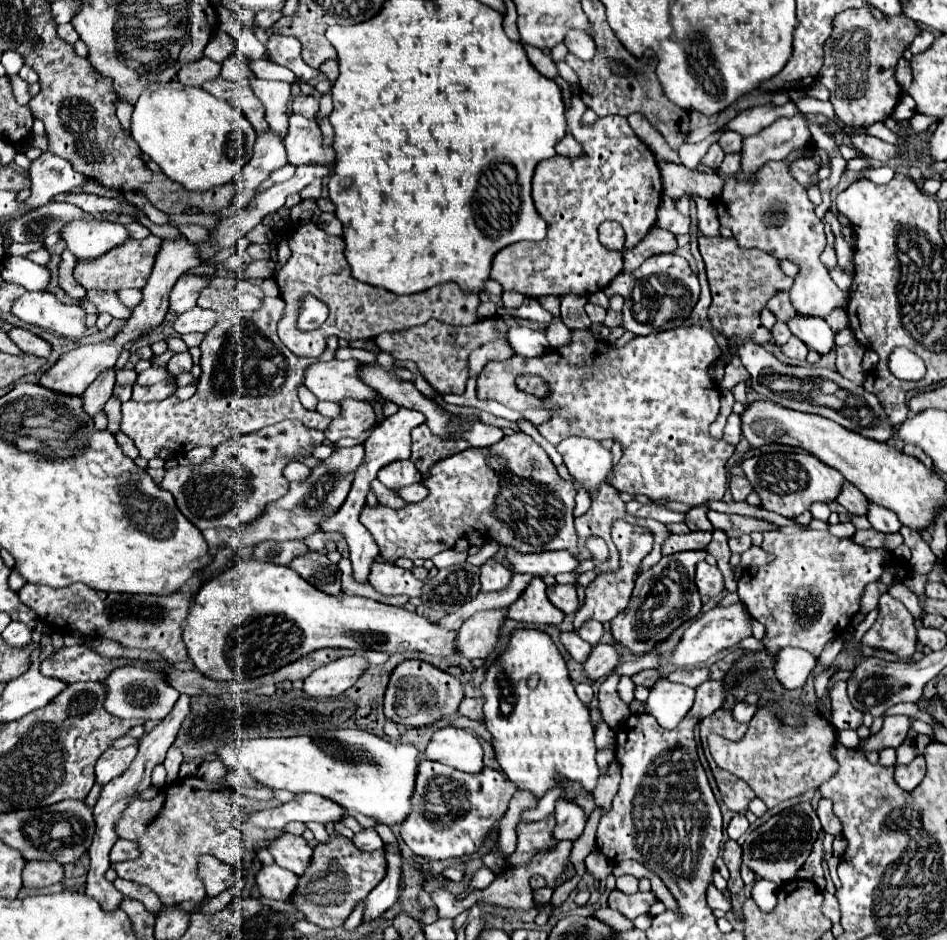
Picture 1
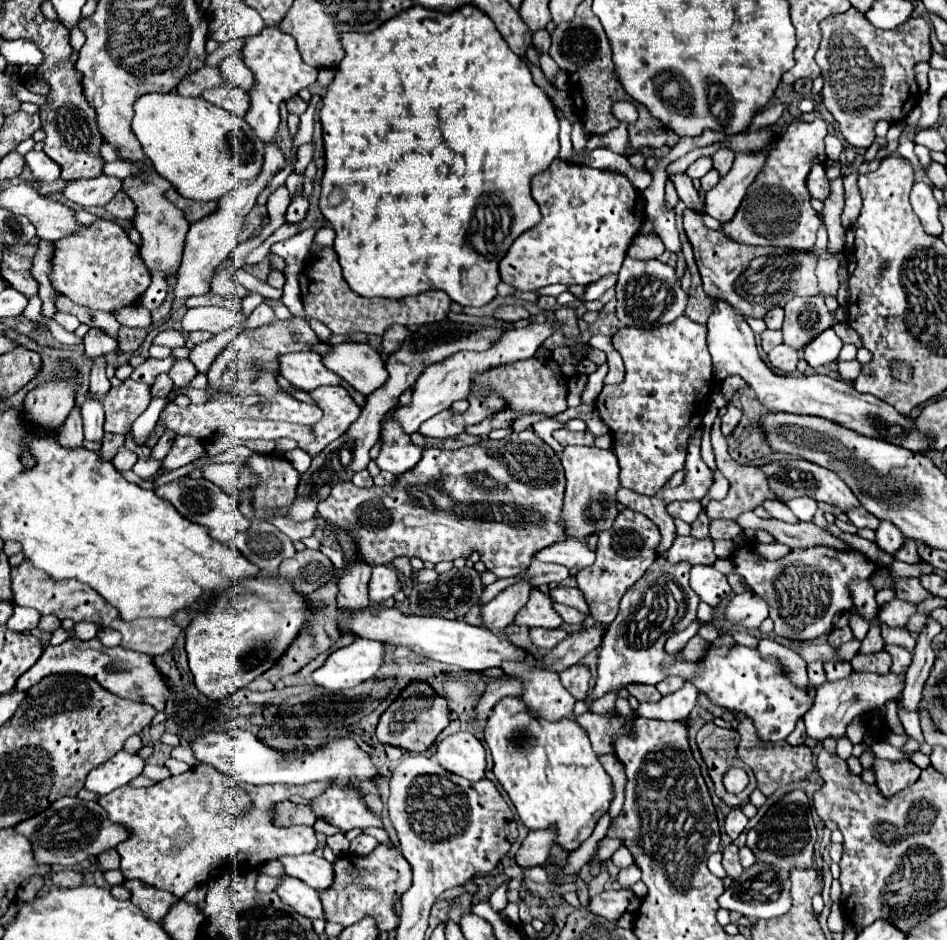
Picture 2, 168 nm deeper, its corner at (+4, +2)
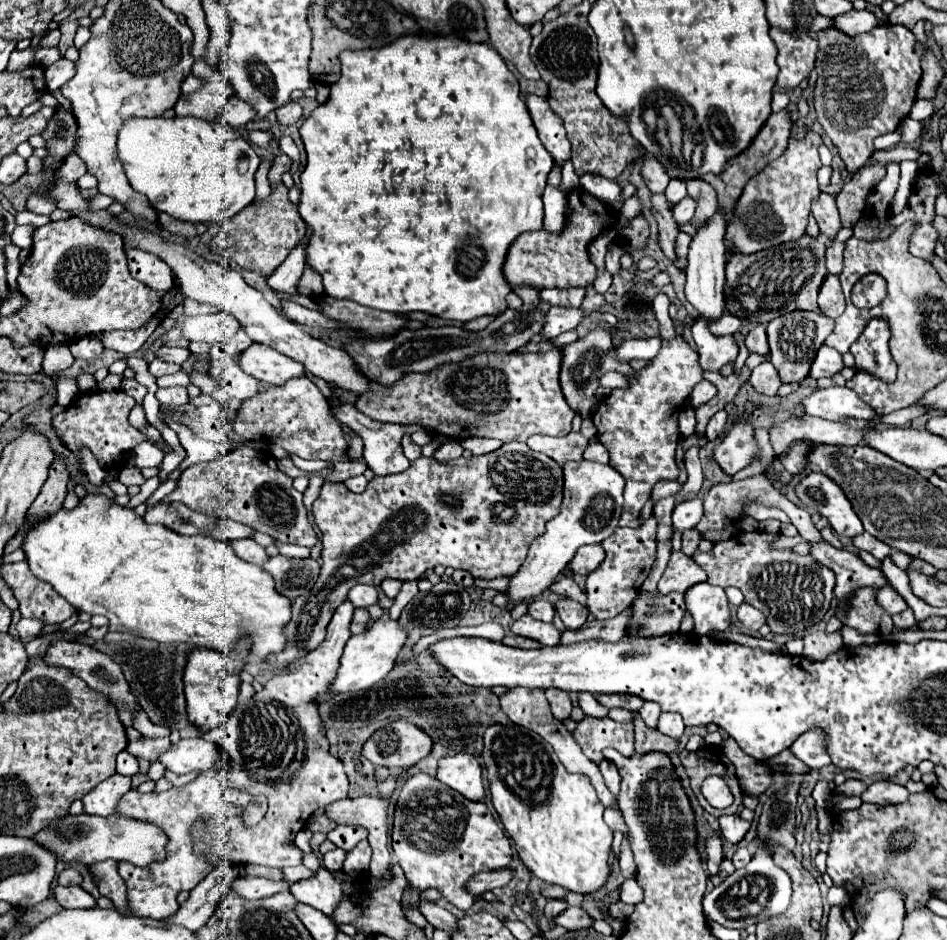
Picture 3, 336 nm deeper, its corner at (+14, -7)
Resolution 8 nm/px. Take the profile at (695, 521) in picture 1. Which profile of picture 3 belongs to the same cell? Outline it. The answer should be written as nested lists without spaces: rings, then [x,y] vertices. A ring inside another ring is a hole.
[[[695,528],[693,530],[685,530],[683,532],[683,548],[681,548],[681,552],[685,552],[687,556],[693,556],[693,552],[699,546],[699,542],[701,542],[701,536],[699,536],[699,532]]]

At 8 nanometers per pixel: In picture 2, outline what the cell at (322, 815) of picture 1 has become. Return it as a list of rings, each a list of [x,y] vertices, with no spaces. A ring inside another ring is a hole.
[[[331,785],[325,789],[319,797],[311,799],[309,807],[319,819],[339,827],[341,833],[347,833],[355,827],[383,827],[381,819],[365,807],[363,799],[341,785]]]

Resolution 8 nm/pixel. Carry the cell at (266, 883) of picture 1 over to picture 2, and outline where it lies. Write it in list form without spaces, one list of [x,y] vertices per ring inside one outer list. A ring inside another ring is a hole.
[[[281,875],[281,881],[275,893],[279,895],[279,899],[283,899],[283,903],[291,905],[297,913],[305,917],[323,917],[321,899],[315,889],[307,887],[307,883],[299,879],[291,879],[289,875]]]

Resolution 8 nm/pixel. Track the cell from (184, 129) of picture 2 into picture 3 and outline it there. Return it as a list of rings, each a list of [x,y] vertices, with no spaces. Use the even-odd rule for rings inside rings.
[[[131,118],[119,132],[119,160],[125,166],[129,184],[145,194],[155,210],[195,224],[223,224],[255,200],[255,172],[259,156],[251,144],[223,122],[187,118]]]

